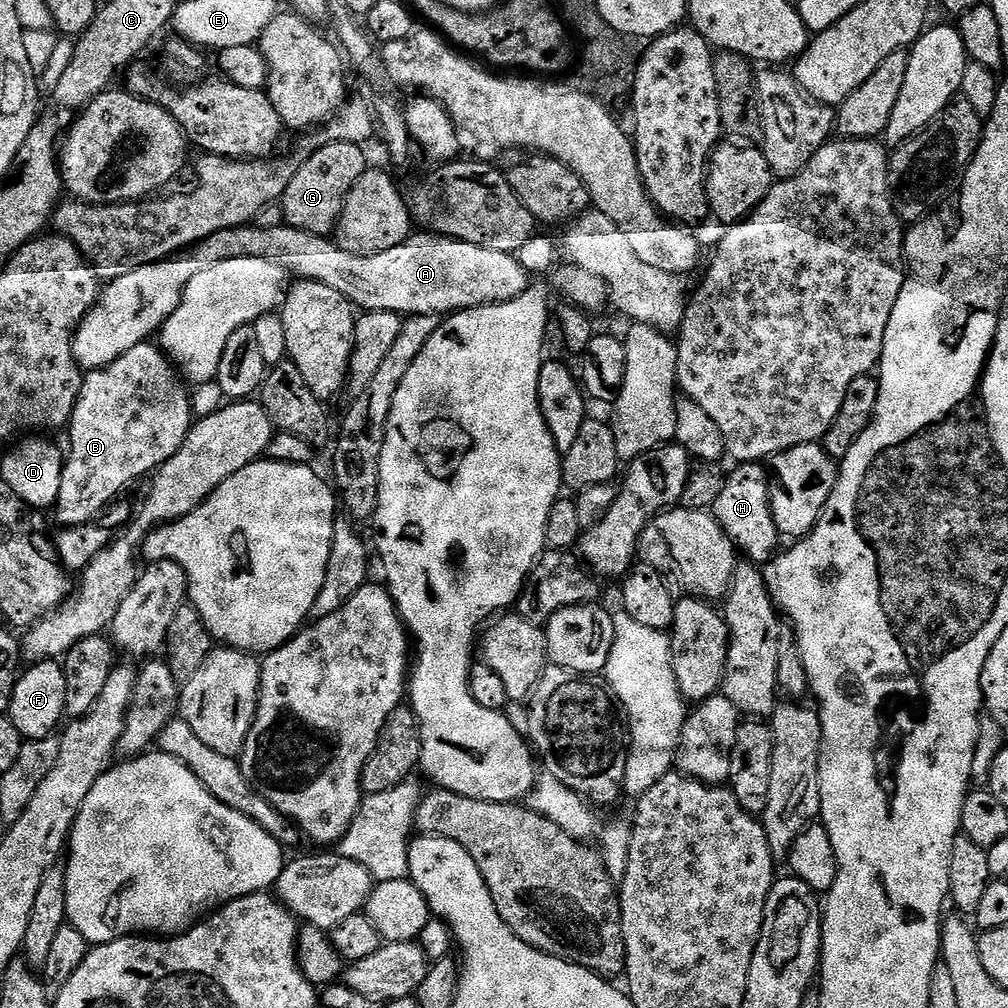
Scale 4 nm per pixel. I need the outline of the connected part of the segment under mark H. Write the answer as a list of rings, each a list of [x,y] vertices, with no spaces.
[[[760,462],[750,464],[737,463],[736,469],[727,473],[724,488],[718,494],[710,509],[716,521],[724,527],[724,532],[730,542],[736,547],[737,553],[744,552],[749,561],[757,566],[763,566],[777,555],[782,537],[776,528],[774,514],[768,497],[768,473],[765,465]]]

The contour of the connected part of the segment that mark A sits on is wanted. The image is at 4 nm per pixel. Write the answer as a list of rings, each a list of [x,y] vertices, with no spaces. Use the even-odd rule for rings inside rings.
[[[283,222],[271,226],[245,226],[218,230],[218,234],[210,234],[187,254],[177,255],[167,262],[144,264],[133,272],[119,276],[117,280],[105,283],[100,297],[96,299],[96,305],[88,311],[84,321],[76,328],[76,338],[72,341],[76,361],[84,370],[104,368],[110,362],[122,358],[126,350],[134,350],[134,346],[151,341],[164,327],[170,314],[178,310],[190,278],[194,278],[194,274],[202,274],[206,266],[214,266],[218,262],[230,262],[230,258],[249,256],[278,262],[295,277],[317,280],[333,290],[338,290],[338,294],[342,294],[342,298],[346,298],[357,310],[364,312],[386,310],[396,312],[402,318],[440,316],[464,312],[468,308],[481,308],[483,304],[510,302],[530,287],[529,273],[513,254],[502,254],[502,250],[486,250],[470,242],[453,240],[451,236],[416,235],[409,235],[404,243],[390,246],[390,250],[382,250],[378,254],[350,254],[342,250],[342,246],[337,244],[335,239],[318,234],[306,234],[306,230],[289,228]]]

